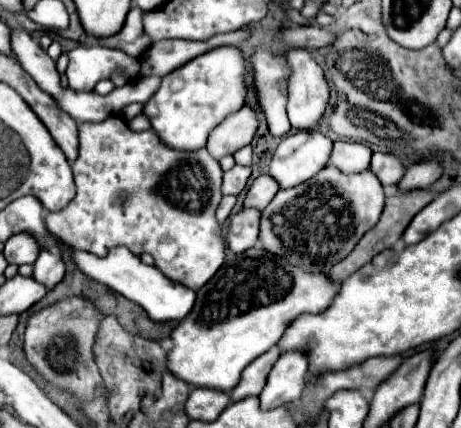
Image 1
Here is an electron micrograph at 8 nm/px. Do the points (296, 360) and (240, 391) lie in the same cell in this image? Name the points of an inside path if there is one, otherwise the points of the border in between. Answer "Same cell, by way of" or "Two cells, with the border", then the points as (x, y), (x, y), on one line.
Two cells, with the border (258, 397), (262, 393), (262, 388), (264, 388), (266, 378), (268, 377), (270, 370), (274, 367), (276, 360), (278, 360), (281, 354)

